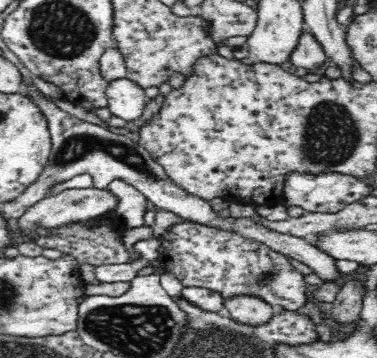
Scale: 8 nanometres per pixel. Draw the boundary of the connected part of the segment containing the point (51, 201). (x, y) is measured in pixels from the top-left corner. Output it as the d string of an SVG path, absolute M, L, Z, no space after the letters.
M75 188L66 189L58 195L46 197L26 209L26 212L19 218L19 224L23 231L34 230L36 224L46 228L54 228L76 221L87 221L90 219L100 219L106 213L115 211L118 208L118 197L116 194L106 189Z

